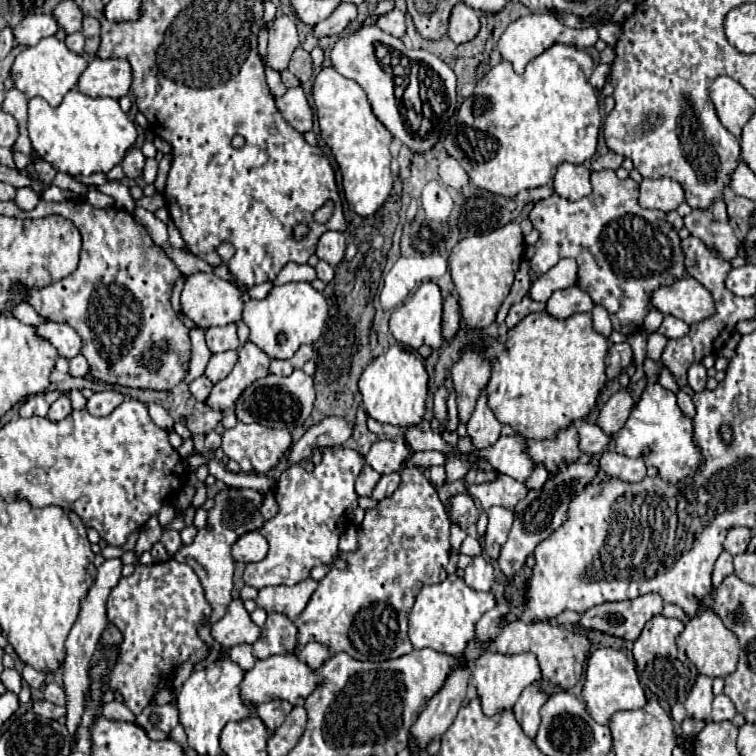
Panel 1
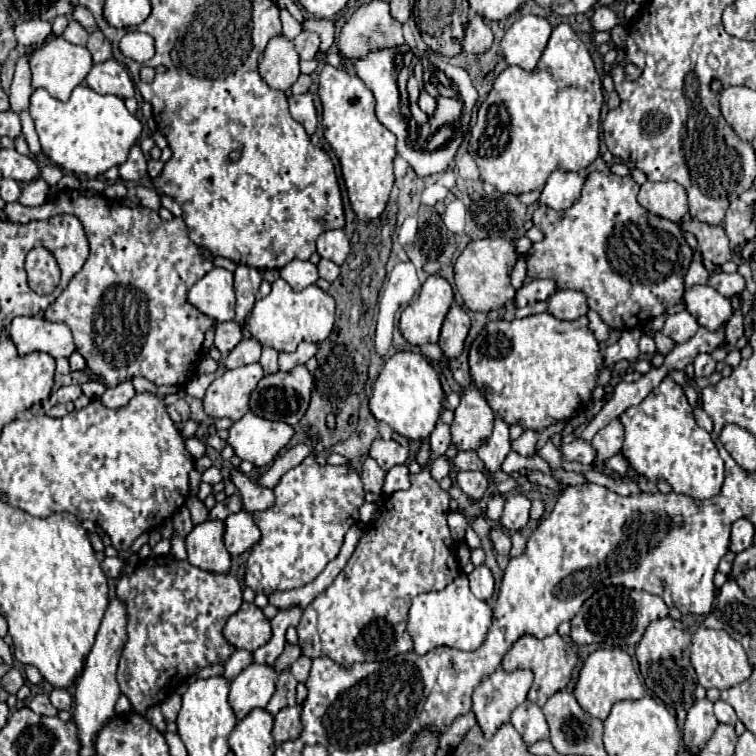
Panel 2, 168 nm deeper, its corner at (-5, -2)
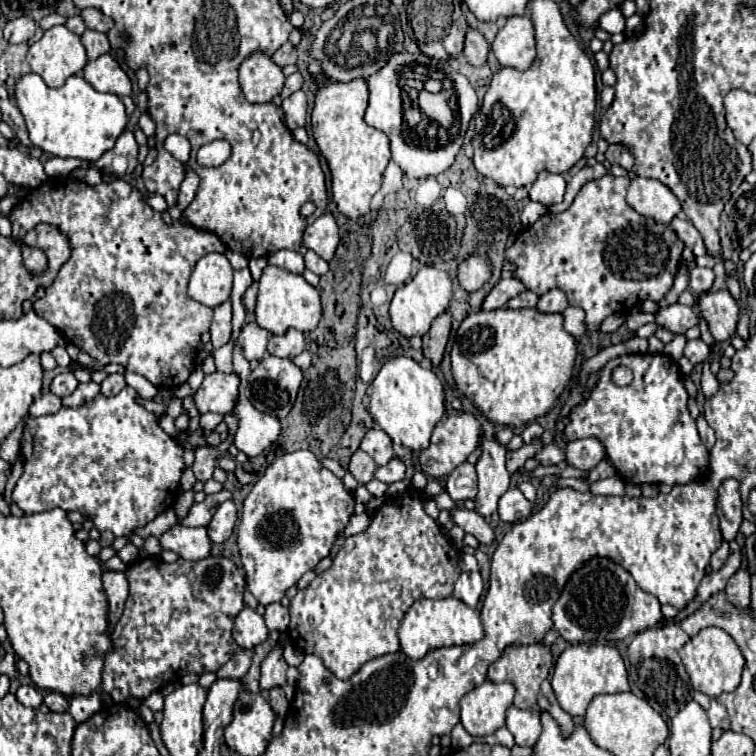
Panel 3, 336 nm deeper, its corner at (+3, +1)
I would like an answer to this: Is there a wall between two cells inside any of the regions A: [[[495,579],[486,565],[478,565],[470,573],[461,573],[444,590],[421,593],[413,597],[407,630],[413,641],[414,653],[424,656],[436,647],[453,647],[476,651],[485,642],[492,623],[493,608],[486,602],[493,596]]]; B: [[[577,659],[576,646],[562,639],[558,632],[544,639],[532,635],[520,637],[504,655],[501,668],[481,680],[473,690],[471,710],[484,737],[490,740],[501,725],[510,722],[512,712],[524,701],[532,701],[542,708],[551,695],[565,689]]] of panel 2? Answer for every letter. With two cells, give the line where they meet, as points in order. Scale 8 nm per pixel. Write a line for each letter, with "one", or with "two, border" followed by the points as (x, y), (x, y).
A: two, border (467, 575), (469, 590), (485, 602)
B: two, border (501, 668), (507, 671), (526, 668), (532, 673), (533, 679), (527, 690), (527, 699)

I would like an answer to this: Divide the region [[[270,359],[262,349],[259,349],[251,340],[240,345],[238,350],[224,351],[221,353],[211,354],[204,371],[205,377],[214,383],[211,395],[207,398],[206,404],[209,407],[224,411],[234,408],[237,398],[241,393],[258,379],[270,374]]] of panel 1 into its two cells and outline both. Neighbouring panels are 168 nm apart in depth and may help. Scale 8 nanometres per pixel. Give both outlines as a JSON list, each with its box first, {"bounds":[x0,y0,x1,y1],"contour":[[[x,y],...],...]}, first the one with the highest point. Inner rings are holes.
[{"bounds":[206,340,270,411],"contour":[[[251,340],[240,345],[237,350],[238,359],[231,373],[214,384],[206,404],[209,407],[224,411],[234,408],[241,393],[258,379],[270,374],[270,359],[262,349]]]},{"bounds":[204,350,237,383],"contour":[[[237,350],[211,354],[204,371],[205,377],[209,378],[211,383],[219,383],[219,381],[222,381],[231,373],[237,359]]]}]

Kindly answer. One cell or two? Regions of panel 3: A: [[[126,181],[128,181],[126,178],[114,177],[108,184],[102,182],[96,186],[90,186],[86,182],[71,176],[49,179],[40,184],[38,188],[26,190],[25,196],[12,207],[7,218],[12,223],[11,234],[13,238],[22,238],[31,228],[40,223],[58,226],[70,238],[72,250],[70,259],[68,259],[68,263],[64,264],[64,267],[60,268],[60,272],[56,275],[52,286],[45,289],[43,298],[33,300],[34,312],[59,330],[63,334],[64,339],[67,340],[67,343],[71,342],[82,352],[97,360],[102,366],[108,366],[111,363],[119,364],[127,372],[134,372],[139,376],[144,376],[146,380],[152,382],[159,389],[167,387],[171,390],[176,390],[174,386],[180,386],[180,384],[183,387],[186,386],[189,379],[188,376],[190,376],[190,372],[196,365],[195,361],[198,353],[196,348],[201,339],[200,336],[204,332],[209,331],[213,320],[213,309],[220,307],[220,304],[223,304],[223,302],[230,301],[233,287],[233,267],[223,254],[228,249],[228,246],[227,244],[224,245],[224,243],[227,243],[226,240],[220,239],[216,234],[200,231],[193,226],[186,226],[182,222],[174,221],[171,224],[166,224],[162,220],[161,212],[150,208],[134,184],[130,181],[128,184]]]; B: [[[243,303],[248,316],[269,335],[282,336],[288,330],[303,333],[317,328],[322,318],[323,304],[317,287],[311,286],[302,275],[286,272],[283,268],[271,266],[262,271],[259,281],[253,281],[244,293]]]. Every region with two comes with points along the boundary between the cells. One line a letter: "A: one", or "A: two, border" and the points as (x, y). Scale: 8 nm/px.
A: two, border (222, 253), (211, 251), (204, 255), (193, 267), (186, 286), (190, 297), (212, 309)
B: two, border (257, 281), (257, 296), (252, 308), (251, 317)

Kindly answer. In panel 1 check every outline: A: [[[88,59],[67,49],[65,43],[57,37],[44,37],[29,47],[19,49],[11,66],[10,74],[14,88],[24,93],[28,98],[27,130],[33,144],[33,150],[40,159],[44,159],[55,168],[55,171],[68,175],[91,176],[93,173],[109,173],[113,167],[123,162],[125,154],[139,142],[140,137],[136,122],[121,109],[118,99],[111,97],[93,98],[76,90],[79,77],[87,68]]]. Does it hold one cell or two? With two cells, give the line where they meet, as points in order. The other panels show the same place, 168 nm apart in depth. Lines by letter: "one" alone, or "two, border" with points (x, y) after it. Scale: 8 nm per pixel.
A: two, border (75, 88), (72, 88), (56, 106), (52, 106), (40, 96), (32, 96), (28, 100)

